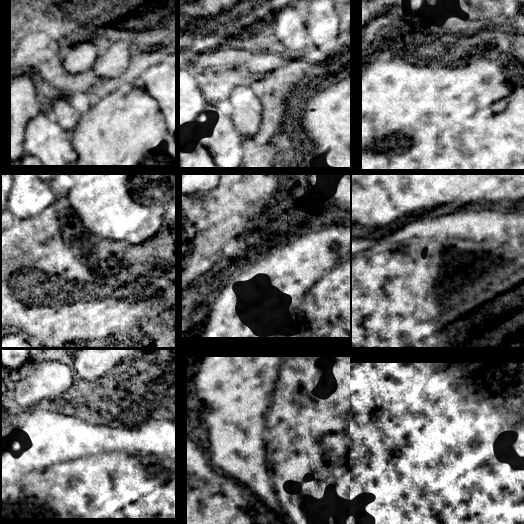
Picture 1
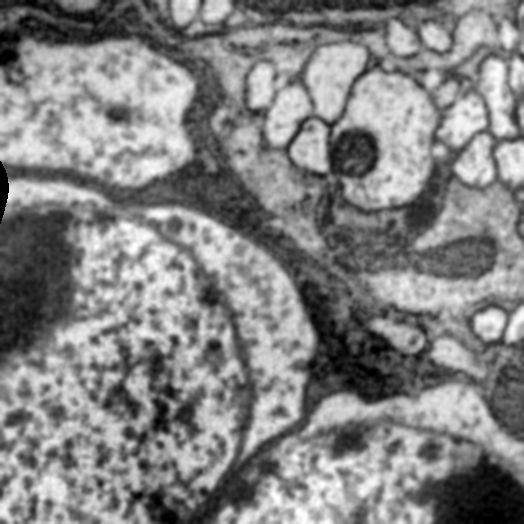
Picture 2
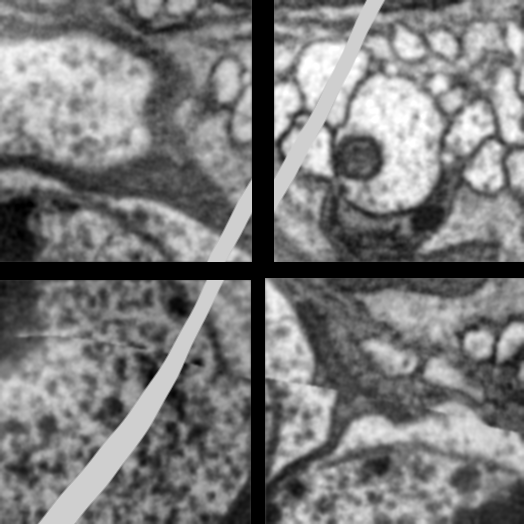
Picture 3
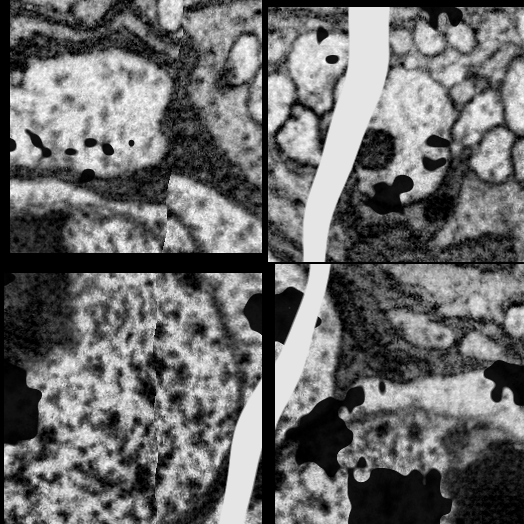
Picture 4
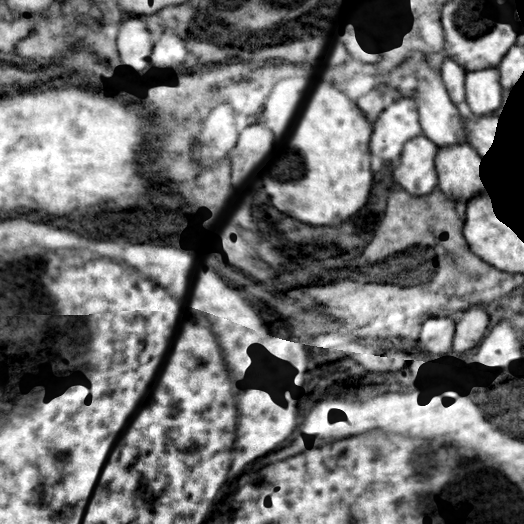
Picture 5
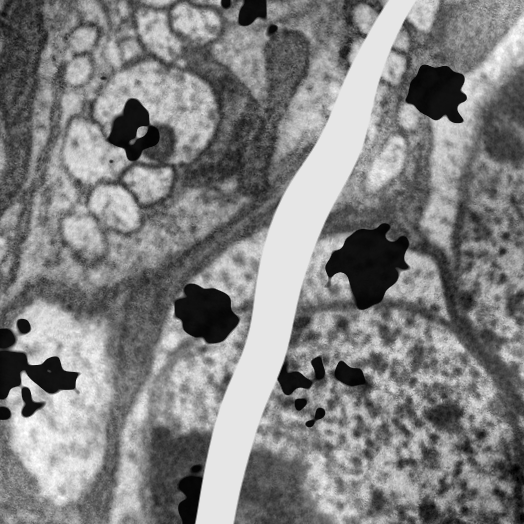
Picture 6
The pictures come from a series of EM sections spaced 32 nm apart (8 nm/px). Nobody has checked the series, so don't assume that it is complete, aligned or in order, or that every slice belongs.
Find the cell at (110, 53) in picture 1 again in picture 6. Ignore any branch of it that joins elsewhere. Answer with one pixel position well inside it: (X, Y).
(80, 69)

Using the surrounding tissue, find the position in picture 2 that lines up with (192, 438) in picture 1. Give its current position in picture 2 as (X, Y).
(321, 396)

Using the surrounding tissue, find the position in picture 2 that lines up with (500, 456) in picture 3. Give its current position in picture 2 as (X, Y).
(466, 428)

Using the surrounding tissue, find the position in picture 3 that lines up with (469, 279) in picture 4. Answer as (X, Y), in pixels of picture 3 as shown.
(430, 305)

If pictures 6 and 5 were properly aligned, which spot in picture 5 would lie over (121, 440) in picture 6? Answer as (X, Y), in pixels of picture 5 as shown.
(17, 223)

